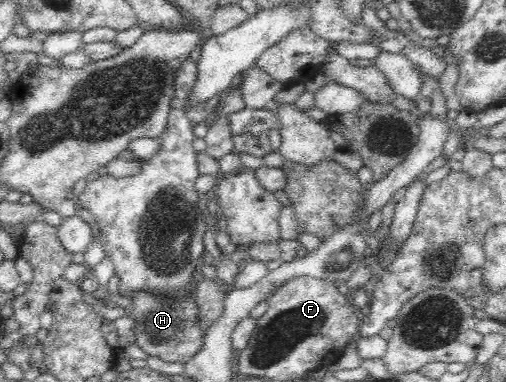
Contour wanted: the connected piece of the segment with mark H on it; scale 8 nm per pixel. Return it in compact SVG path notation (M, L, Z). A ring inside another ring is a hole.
M193 290L184 296L134 292L130 297L135 303L132 314L136 320L133 327L136 330L136 341L149 357L158 357L166 363L184 365L200 351L204 332L198 323L199 315Z

